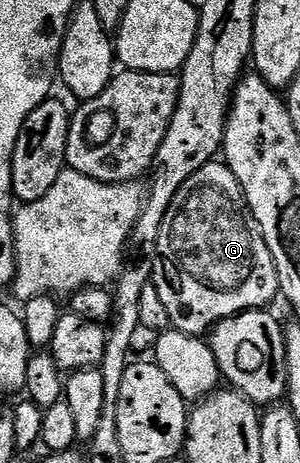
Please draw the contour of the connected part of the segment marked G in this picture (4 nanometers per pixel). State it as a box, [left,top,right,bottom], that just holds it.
[162,160,281,335]

